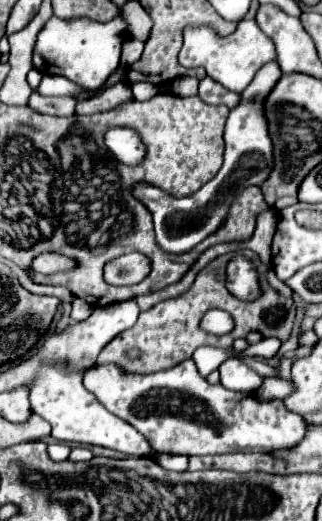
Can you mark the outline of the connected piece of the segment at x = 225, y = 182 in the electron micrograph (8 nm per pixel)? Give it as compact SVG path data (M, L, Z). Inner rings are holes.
M268 62L260 68L252 84L240 94L240 104L230 110L228 122L226 122L226 152L224 152L224 164L216 178L212 182L204 184L196 194L174 198L172 194L160 190L158 186L148 186L148 182L136 182L132 186L132 196L142 202L150 214L154 216L154 232L156 242L160 248L172 254L184 254L188 248L192 250L198 242L204 240L204 236L212 234L222 222L228 212L228 206L240 190L244 190L250 184L260 186L274 168L274 146L268 134L268 120L264 116L264 102L276 82L282 78L282 70L276 62Z

